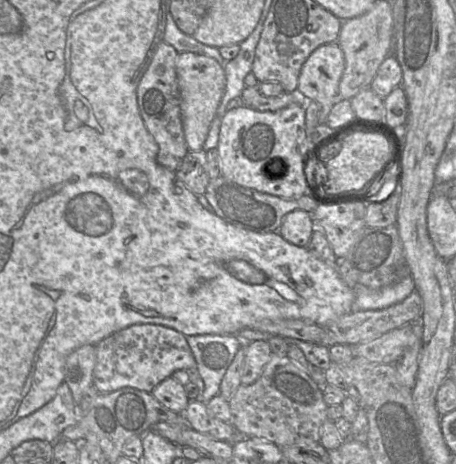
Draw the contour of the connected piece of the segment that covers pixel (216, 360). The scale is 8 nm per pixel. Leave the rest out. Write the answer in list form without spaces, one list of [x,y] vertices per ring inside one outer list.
[[[193,335],[186,340],[205,385],[199,400],[206,404],[219,394],[222,378],[241,343],[234,335]]]

